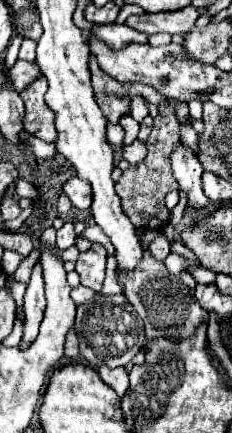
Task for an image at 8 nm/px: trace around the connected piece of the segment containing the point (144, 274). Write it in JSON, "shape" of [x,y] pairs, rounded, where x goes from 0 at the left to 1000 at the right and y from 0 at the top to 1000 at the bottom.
{"shape":[[[616,570],[616,598],[608,598],[608,612],[591,612],[591,621],[556,630],[504,626],[504,654],[522,658],[539,686],[616,737],[634,783],[815,778],[841,764],[841,755],[892,732],[892,718],[866,714],[866,704],[849,704],[849,691],[832,677],[841,644],[823,640],[823,630],[772,630],[746,640],[694,603],[651,594],[634,570]]]}

